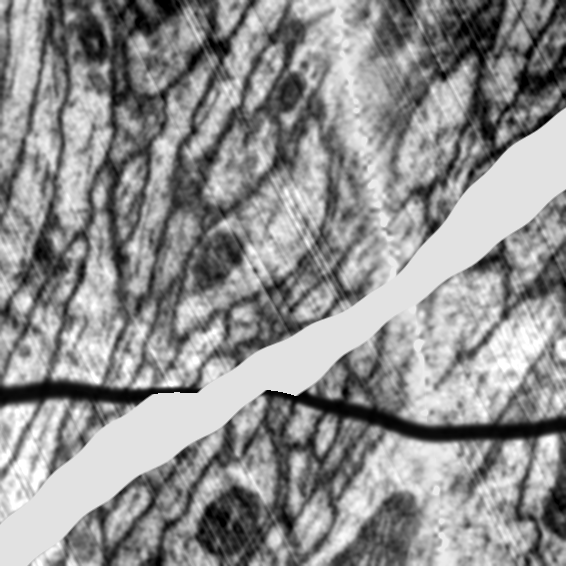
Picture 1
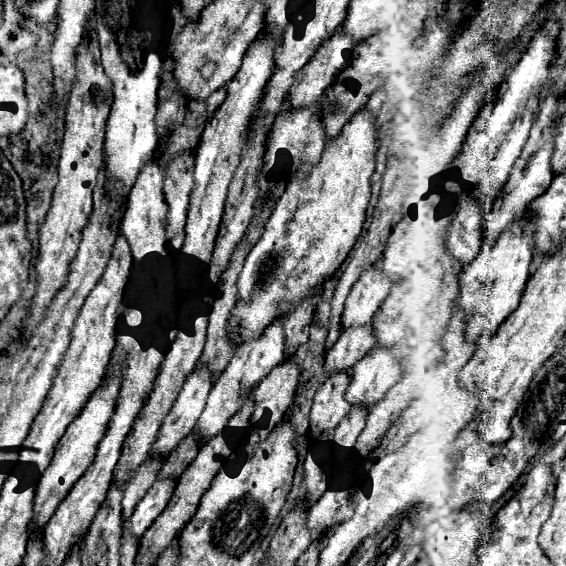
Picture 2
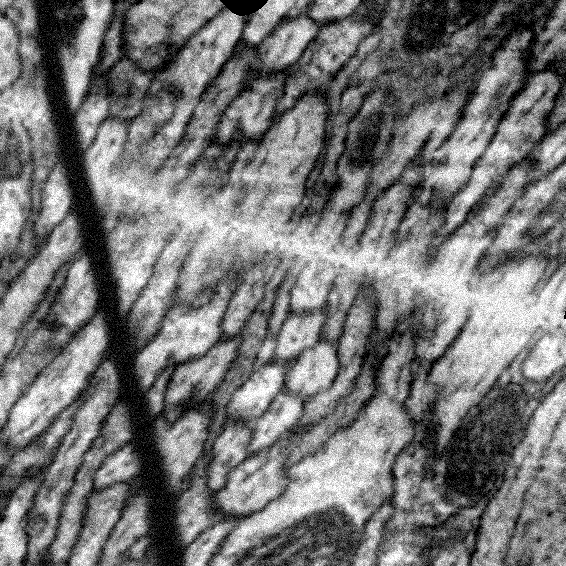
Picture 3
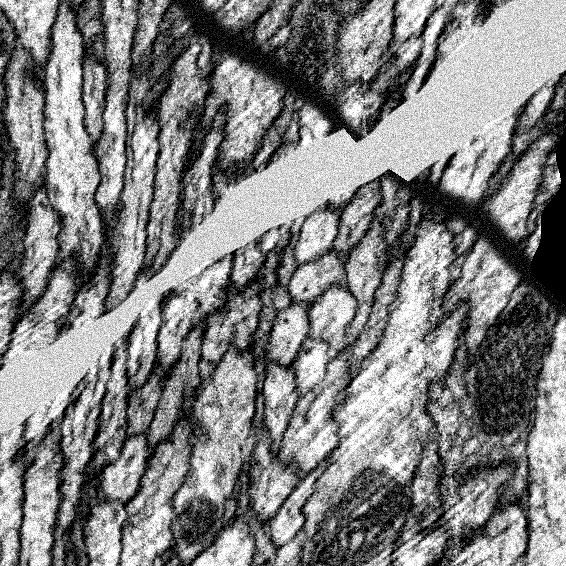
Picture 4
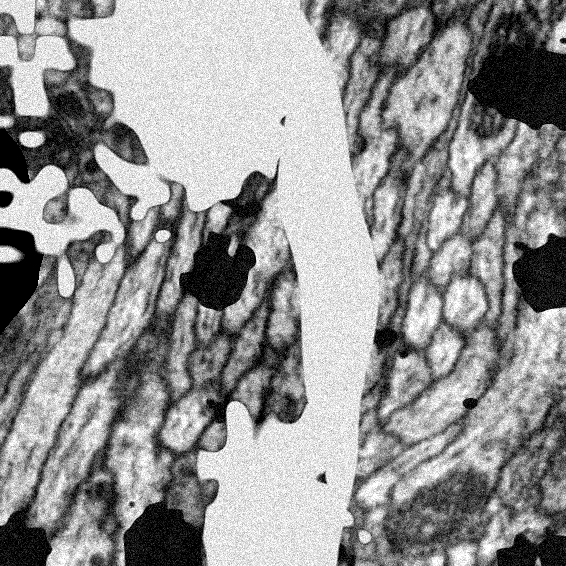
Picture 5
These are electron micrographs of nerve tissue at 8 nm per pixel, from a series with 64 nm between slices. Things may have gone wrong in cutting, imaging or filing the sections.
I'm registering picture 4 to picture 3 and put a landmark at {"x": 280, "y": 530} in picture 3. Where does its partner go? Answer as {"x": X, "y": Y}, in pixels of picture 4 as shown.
{"x": 334, "y": 499}

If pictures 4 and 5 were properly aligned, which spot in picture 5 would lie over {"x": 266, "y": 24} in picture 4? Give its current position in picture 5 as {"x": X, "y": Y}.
{"x": 469, "y": 31}

